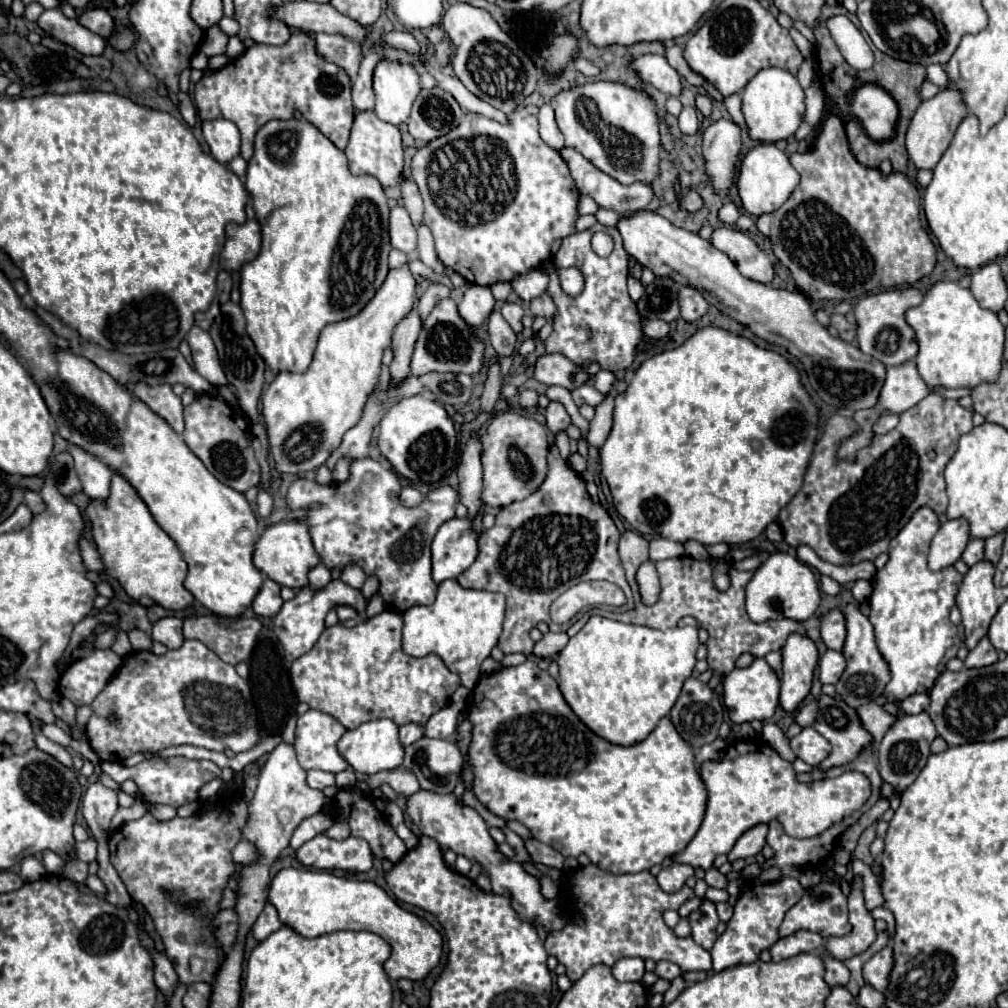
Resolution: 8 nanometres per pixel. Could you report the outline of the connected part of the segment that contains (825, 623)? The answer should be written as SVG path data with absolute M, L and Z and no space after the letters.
M831 609L821 617L821 639L827 649L841 651L845 641L845 617L839 609Z

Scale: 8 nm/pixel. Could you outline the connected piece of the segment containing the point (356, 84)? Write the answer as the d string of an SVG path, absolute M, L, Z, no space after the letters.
M367 51L361 61L359 73L353 81L353 107L357 113L373 111L375 95L373 95L373 87L371 87L371 75L373 75L373 69L379 63L379 59L381 57L375 51Z

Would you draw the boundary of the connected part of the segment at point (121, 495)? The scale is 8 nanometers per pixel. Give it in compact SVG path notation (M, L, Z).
M113 473L109 491L107 499L91 499L85 507L85 519L91 523L91 535L105 565L105 573L117 579L125 587L125 593L143 607L161 605L173 611L189 607L193 595L183 587L187 563L175 541L157 525L149 507L125 477Z

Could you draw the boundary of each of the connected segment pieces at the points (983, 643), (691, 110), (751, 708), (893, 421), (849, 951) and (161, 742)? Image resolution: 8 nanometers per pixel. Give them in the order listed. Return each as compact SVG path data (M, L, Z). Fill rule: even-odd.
M983 637L973 651L969 651L969 657L965 659L965 669L977 669L977 667L987 667L997 661L997 651L989 643L987 637Z
M683 107L679 115L679 129L685 135L693 135L699 129L699 119L697 119L697 109L695 107Z
M755 659L751 667L745 669L733 669L725 681L723 681L723 703L727 707L729 719L735 725L741 725L745 721L767 721L773 717L777 705L779 705L779 679L773 673L773 669L765 663L765 659Z
M883 415L883 417L879 417L877 423L873 425L873 431L875 431L875 433L889 433L891 429L897 427L897 421L899 421L897 415Z
M861 877L853 879L849 895L849 921L853 925L851 933L845 937L829 937L825 949L839 961L847 961L855 955L861 955L877 937L873 927L873 917L863 903L863 883Z
M185 641L179 649L171 649L167 655L155 655L151 651L127 653L117 675L107 683L107 689L97 695L97 699L91 703L91 709L93 715L87 723L87 737L101 761L123 761L133 753L159 751L183 743L209 751L225 751L229 747L235 753L241 753L251 749L259 739L255 729L255 707L249 683L237 675L233 665L223 663L201 641ZM113 713L117 715L117 721L109 721L109 715Z

